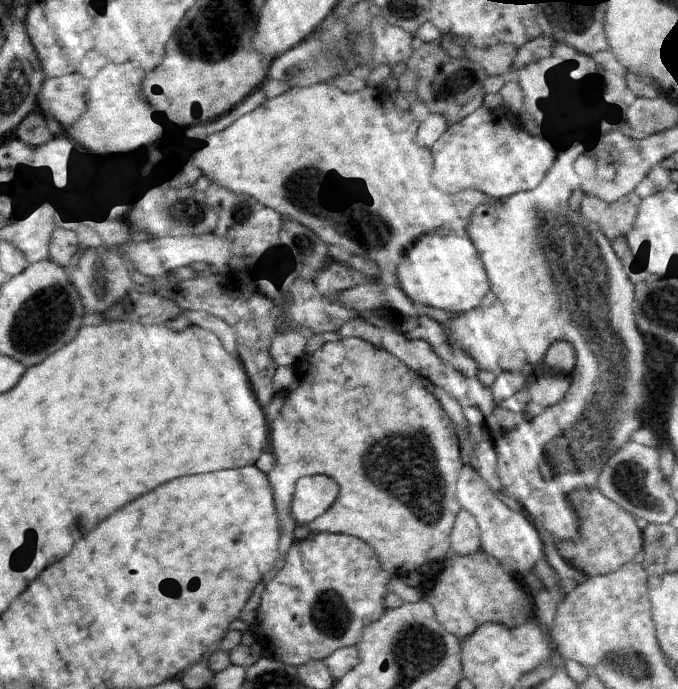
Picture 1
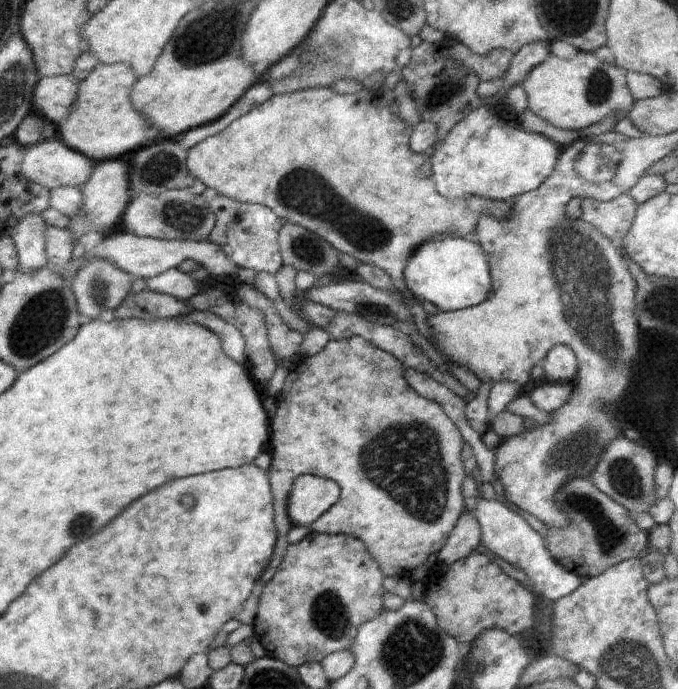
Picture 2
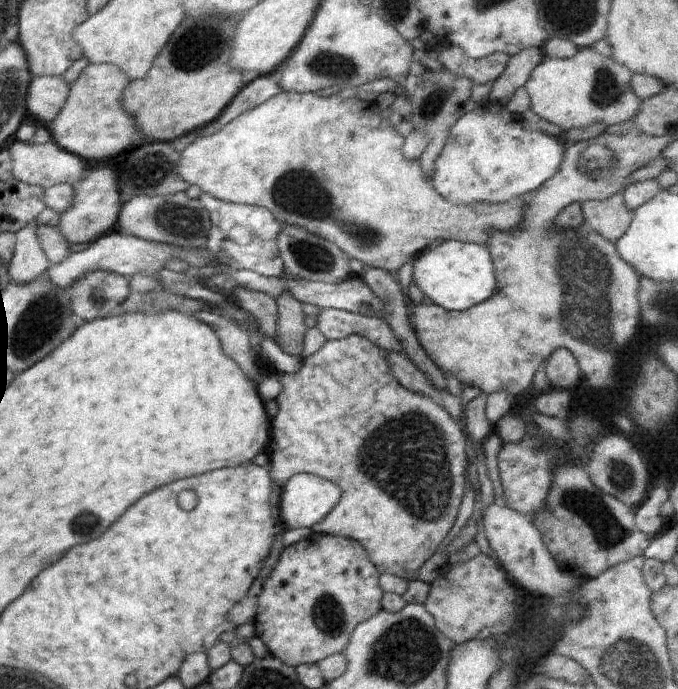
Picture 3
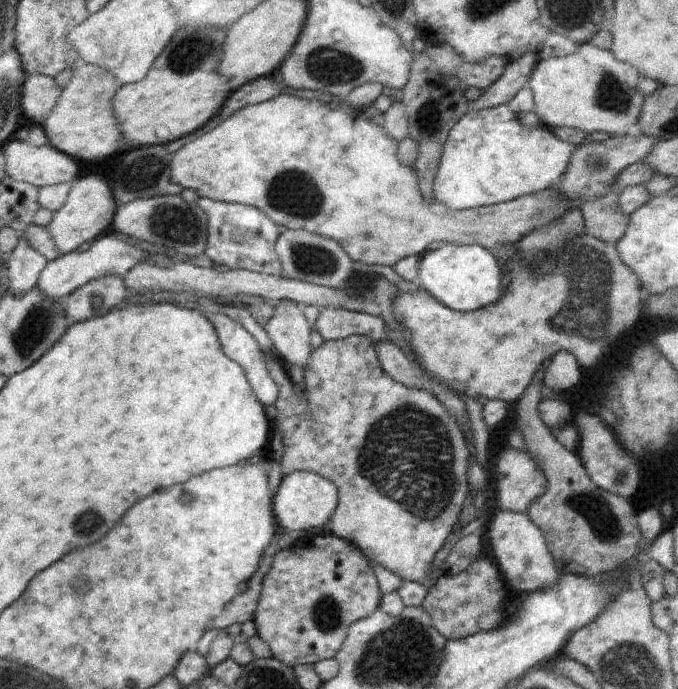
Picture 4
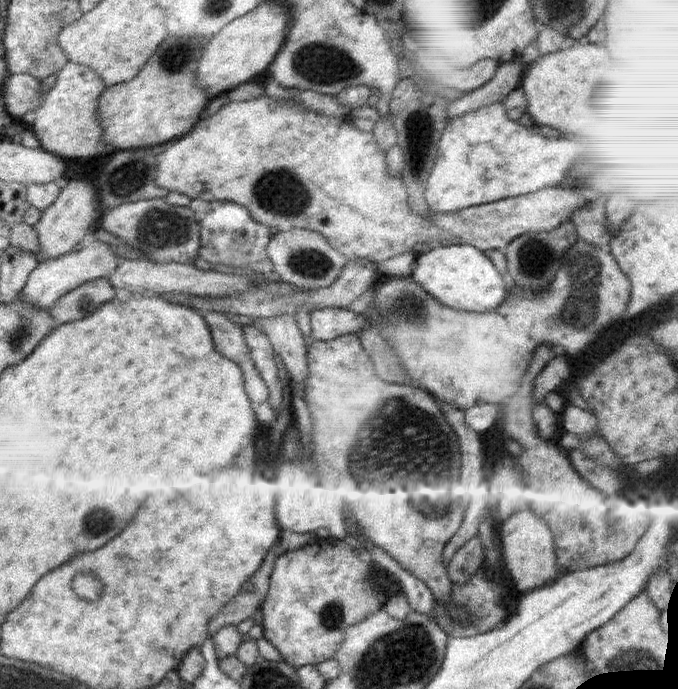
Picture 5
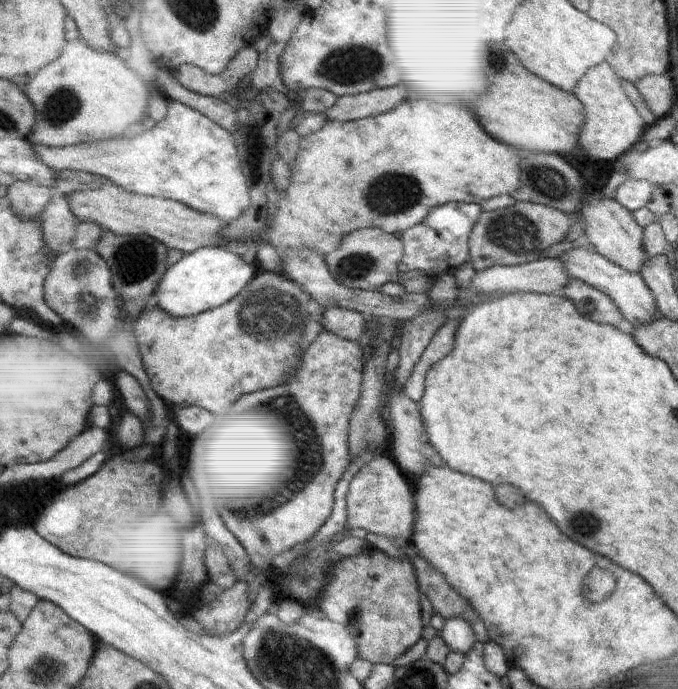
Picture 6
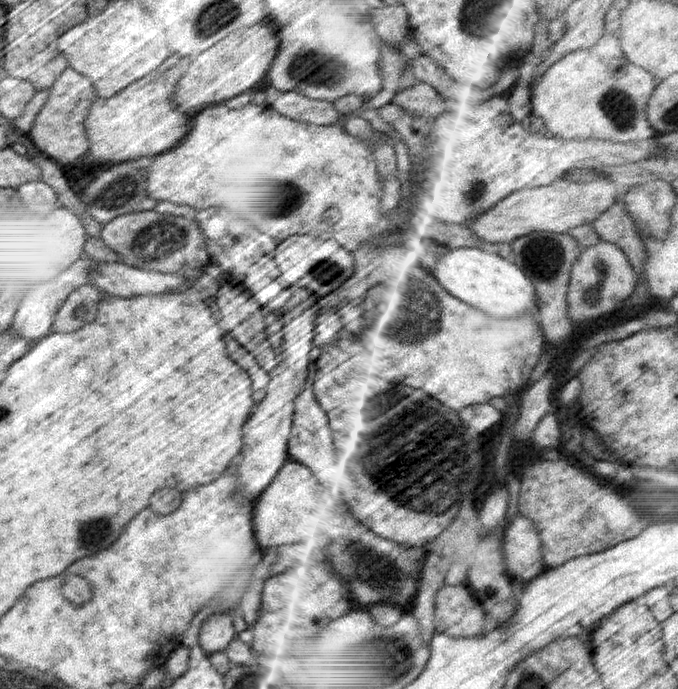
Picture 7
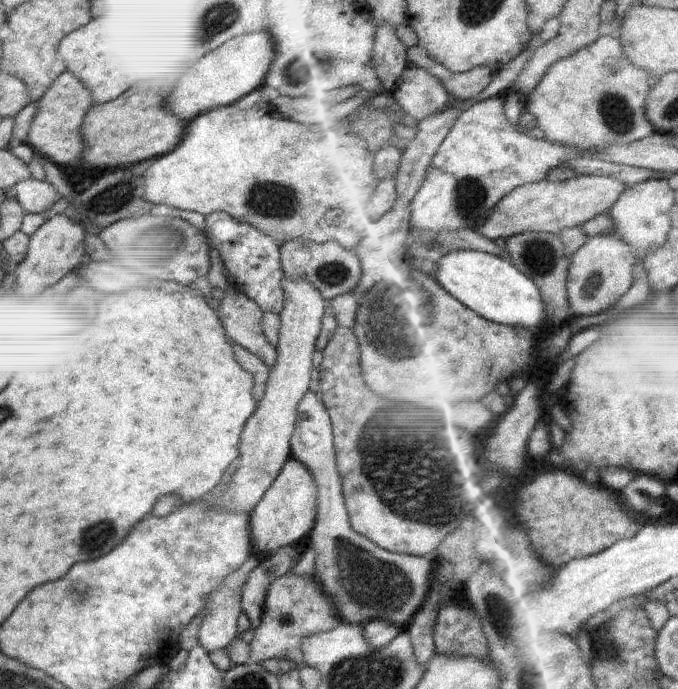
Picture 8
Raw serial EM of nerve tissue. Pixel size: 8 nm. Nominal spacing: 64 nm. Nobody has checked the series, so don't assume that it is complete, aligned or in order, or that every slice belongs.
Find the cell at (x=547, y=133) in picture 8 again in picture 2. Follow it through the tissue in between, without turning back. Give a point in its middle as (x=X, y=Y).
(x=573, y=94)

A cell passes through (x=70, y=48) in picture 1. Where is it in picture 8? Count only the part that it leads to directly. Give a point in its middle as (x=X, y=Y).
(x=31, y=37)

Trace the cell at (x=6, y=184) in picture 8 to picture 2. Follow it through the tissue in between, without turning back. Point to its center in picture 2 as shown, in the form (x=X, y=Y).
(x=51, y=163)

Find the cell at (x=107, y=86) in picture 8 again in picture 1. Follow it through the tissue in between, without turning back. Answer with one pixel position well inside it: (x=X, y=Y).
(x=138, y=26)

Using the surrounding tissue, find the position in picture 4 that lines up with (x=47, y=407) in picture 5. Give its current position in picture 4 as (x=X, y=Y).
(x=54, y=408)

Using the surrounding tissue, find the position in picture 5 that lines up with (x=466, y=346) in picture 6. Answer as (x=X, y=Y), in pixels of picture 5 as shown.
(x=204, y=345)

